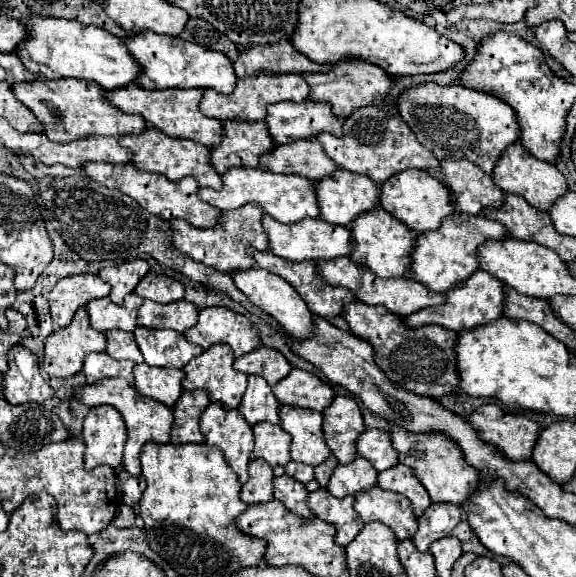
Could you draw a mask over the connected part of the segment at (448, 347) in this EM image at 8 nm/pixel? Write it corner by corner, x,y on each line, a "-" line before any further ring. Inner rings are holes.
352,302
344,308
342,316
346,318
350,330
368,340
374,346
374,352
380,354
380,368
384,368
386,376
404,386
410,392
428,398
440,398
444,394
452,394
458,388
458,372
456,372
456,356
454,356
454,342
456,332
444,326
422,326
422,328
408,328
404,318
392,314
384,306
368,306
362,302

